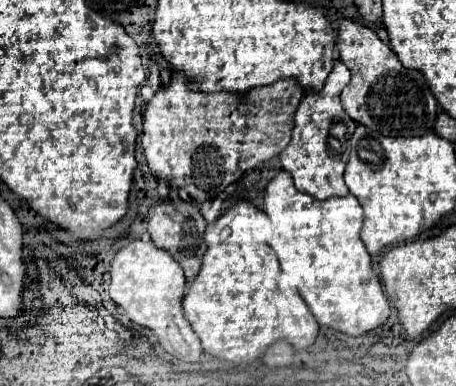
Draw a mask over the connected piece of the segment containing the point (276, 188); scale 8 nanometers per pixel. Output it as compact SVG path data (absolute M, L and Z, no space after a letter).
M281 170L265 190L265 212L273 224L273 238L271 238L271 248L275 250L281 270L293 278L301 298L313 312L315 320L319 324L325 324L333 330L345 332L349 336L359 336L365 334L389 318L389 302L383 294L379 276L371 268L371 256L365 248L365 244L359 238L361 222L363 222L363 208L355 200L355 196L333 196L329 200L315 200L309 194L299 192L293 186L293 178Z

